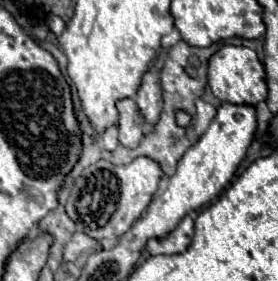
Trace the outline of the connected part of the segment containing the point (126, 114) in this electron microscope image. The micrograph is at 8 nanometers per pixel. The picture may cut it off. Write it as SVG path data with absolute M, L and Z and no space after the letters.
M134 99L118 101L116 107L120 111L120 121L118 121L120 144L118 144L118 147L134 151L144 137L144 119L140 117L140 111L136 109Z

